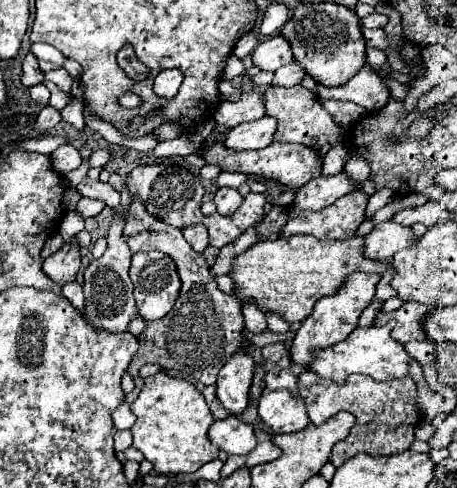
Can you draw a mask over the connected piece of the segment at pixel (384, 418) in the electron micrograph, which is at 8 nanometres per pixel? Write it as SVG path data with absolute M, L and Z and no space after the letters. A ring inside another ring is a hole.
M312 373L306 379L300 379L302 399L308 409L308 417L314 425L324 423L338 411L348 411L356 415L356 425L352 427L348 437L338 442L332 450L330 462L336 468L346 463L356 453L368 455L394 455L404 453L414 443L414 427L420 421L420 407L416 403L416 383L412 377L390 379L384 383L374 381L372 377L358 375L356 381L348 379L344 385L336 385L334 381L322 379Z

